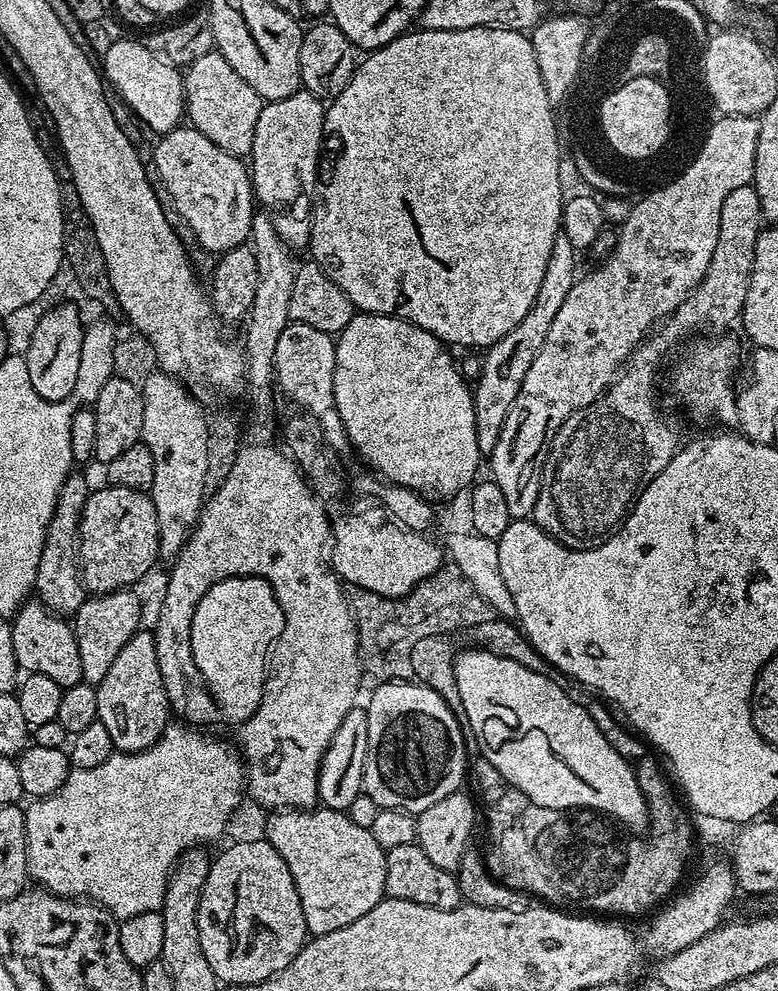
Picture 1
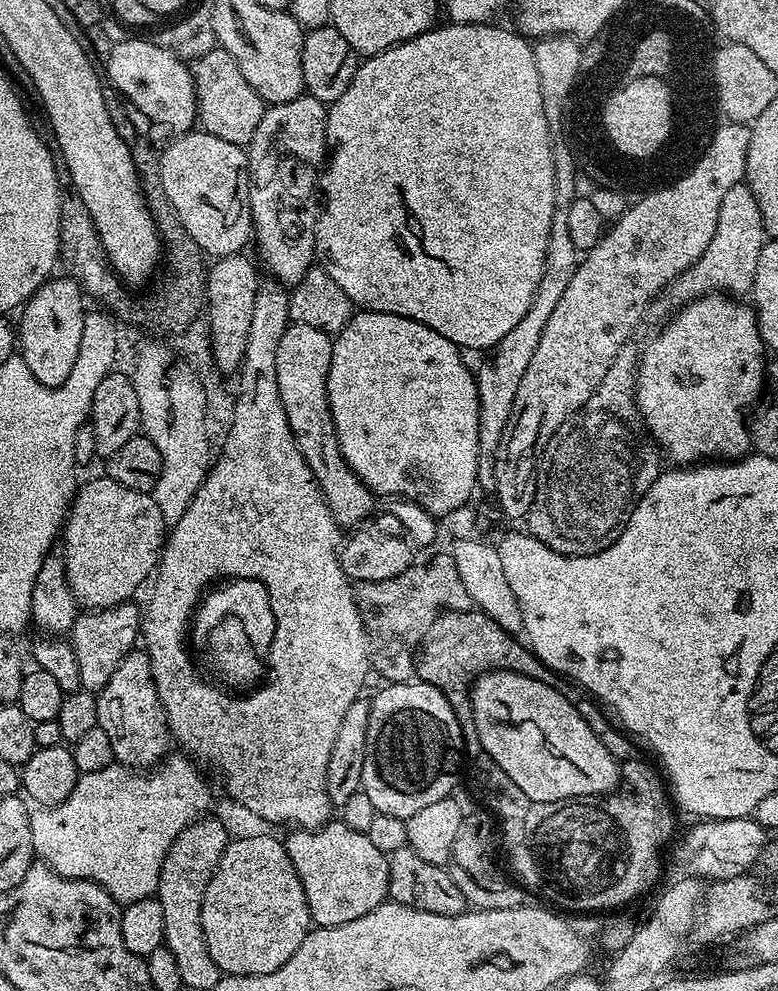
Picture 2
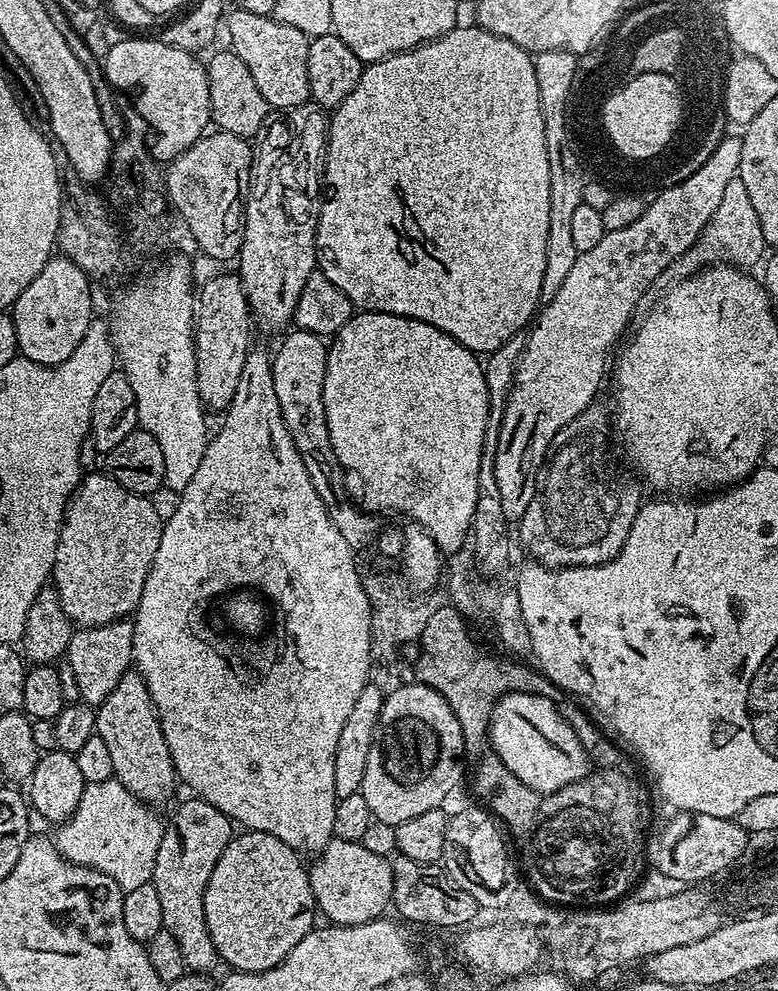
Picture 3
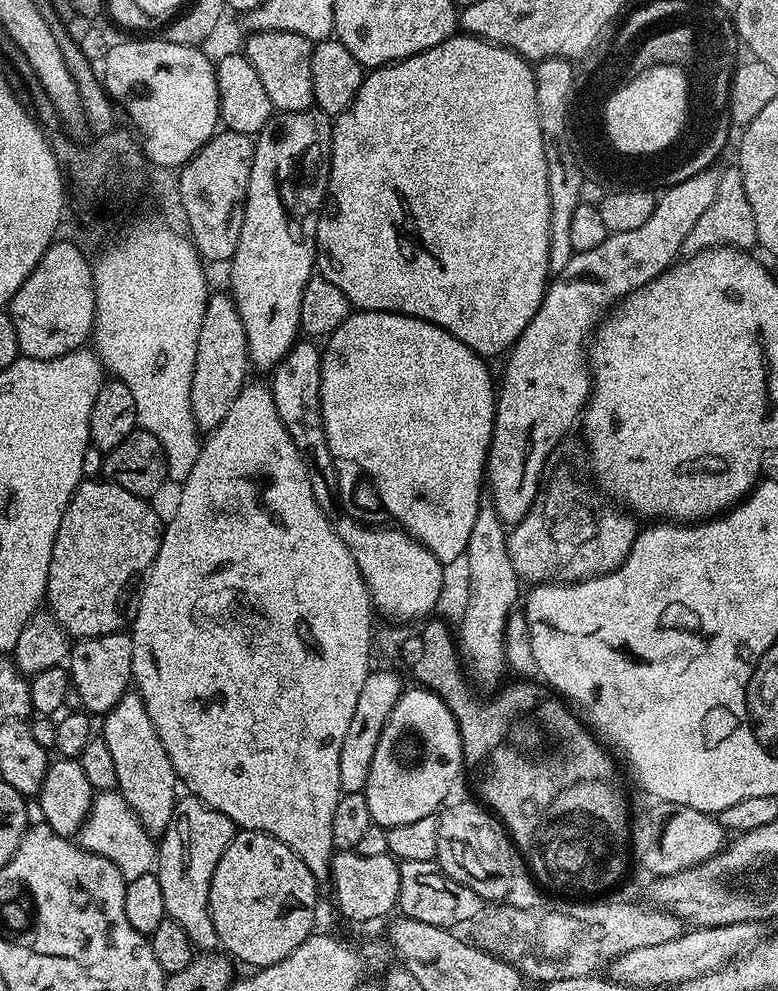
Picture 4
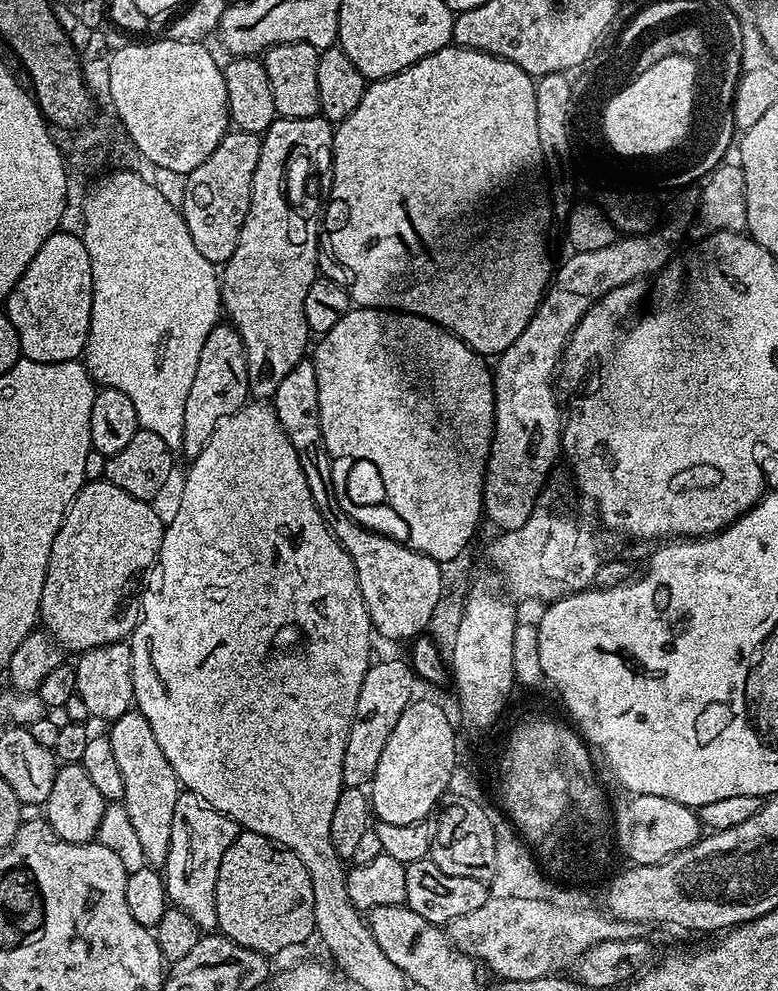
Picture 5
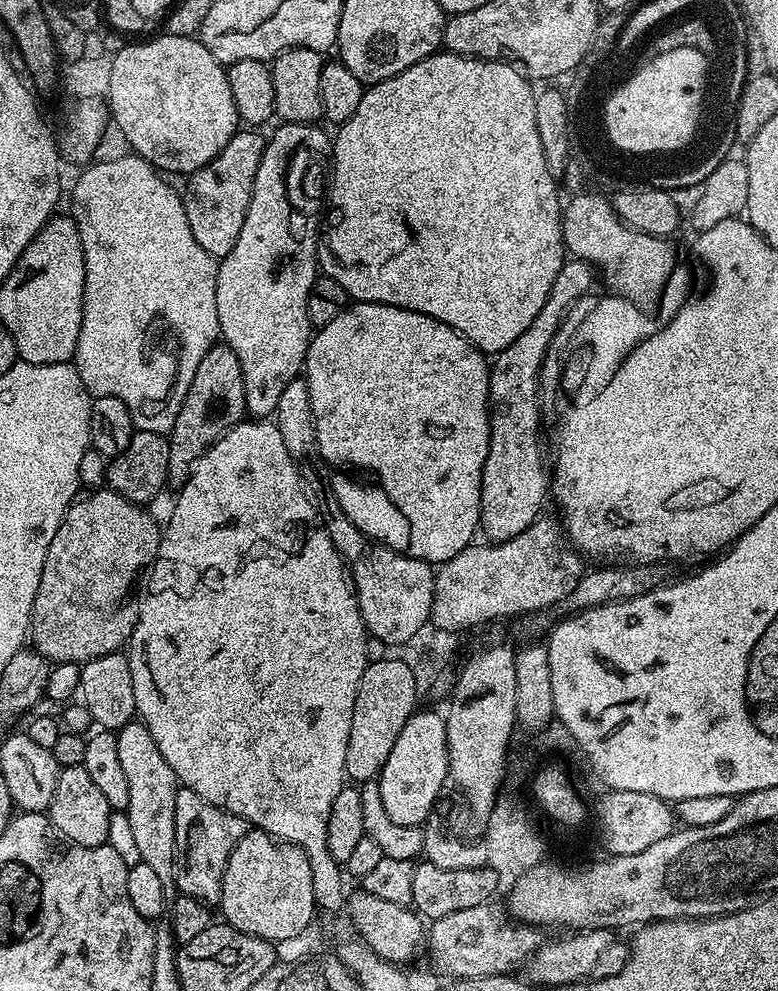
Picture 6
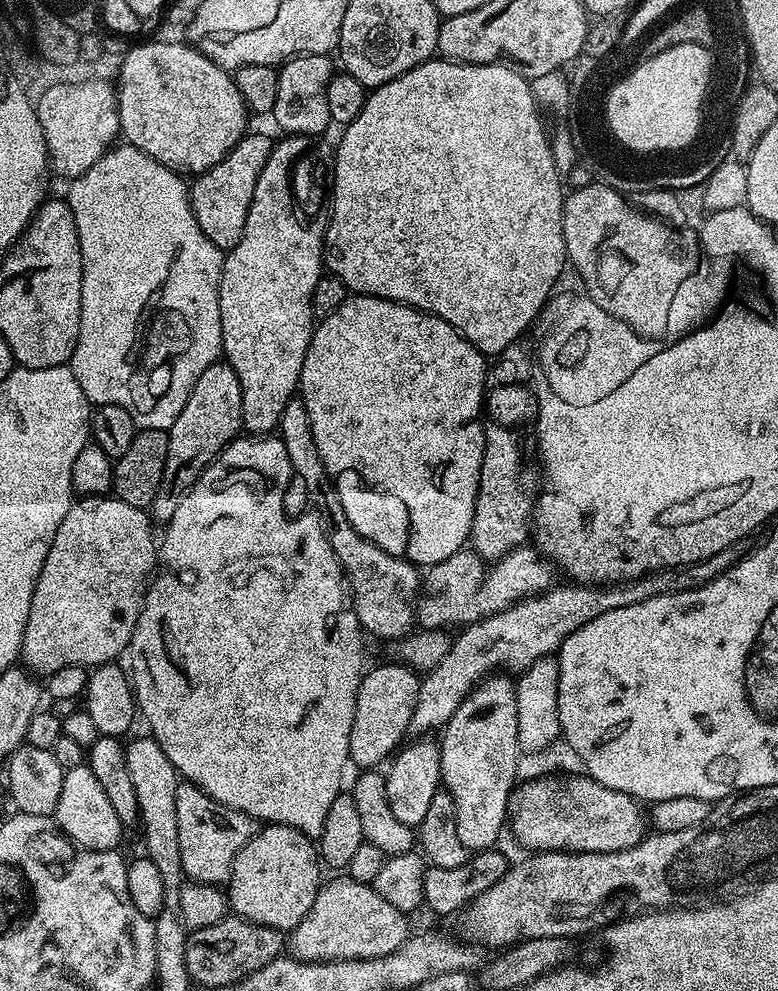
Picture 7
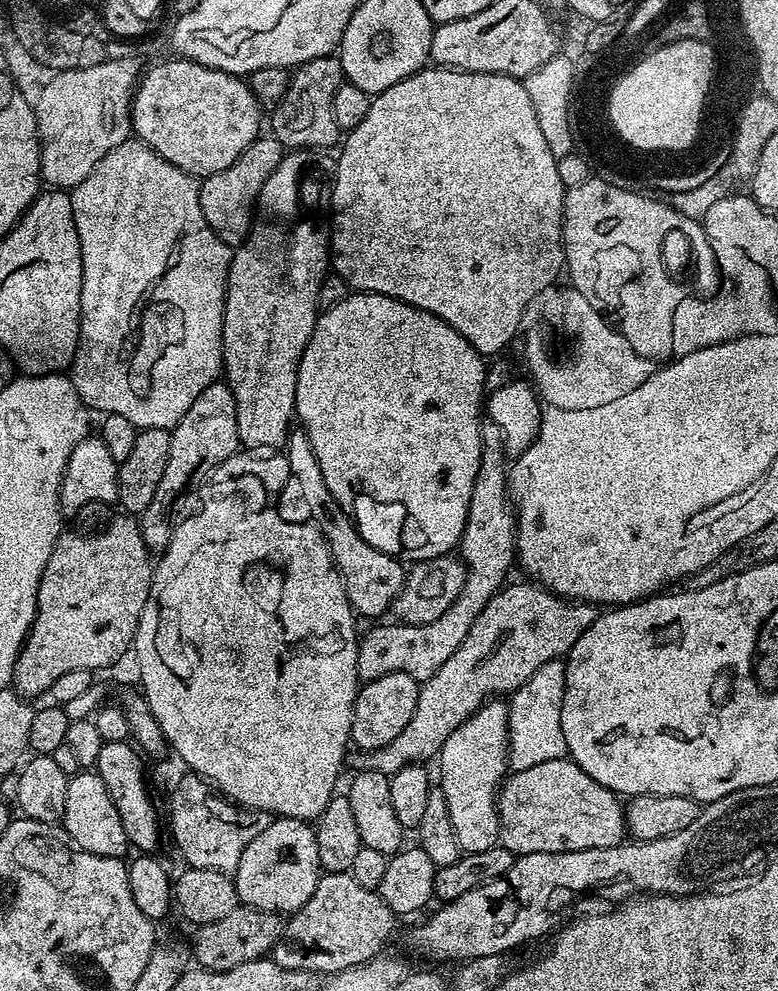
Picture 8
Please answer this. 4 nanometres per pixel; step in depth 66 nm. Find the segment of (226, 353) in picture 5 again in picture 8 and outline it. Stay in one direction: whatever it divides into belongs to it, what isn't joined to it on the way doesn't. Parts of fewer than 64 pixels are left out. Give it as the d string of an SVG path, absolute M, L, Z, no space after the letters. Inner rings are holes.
M217 382L206 386L206 390L202 390L198 398L194 398L190 410L182 414L180 421L170 431L170 458L166 458L166 471L162 474L162 482L158 482L158 490L154 490L154 502L150 502L150 506L146 506L146 510L138 516L142 538L150 550L163 550L168 547L174 527L172 507L175 506L176 499L199 476L200 479L207 477L218 465L241 451L236 403L227 383Z

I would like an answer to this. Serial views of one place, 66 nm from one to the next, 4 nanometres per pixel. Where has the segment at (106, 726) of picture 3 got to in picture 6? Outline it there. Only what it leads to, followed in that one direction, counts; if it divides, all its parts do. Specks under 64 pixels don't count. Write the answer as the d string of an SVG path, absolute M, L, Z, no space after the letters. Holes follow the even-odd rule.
M142 722L127 724L116 732L118 742L118 762L122 762L122 771L126 773L126 786L130 790L130 802L126 815L130 822L130 831L134 833L134 842L138 845L140 863L154 869L162 882L162 890L169 898L177 895L176 891L176 827L174 826L174 810L176 809L176 789L178 781L174 770L170 770L170 762L162 758L162 750L158 750L158 742L150 734L150 730Z

